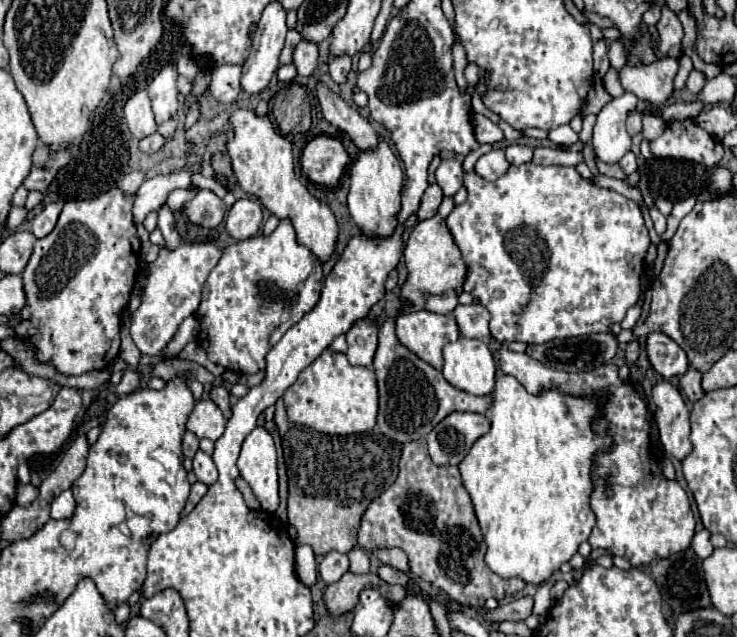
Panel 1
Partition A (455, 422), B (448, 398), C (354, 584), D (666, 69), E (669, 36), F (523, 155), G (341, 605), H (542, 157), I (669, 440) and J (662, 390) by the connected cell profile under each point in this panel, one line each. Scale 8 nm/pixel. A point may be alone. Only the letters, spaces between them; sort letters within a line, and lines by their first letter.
A
B
C G
D
E
F
H
I J

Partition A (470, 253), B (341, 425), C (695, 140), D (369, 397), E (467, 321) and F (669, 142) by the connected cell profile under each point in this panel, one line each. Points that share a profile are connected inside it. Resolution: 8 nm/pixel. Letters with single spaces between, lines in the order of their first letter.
A
B D
C F
E

